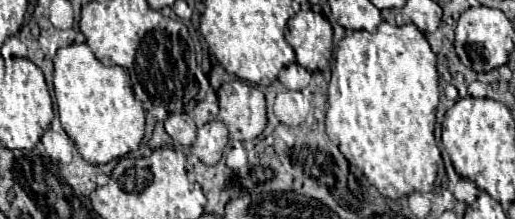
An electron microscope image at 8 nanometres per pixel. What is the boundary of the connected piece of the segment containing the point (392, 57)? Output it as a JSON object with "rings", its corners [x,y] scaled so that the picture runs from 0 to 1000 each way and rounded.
{"rings":[[[744,96],[732,151],[678,142],[654,205],[650,315],[639,370],[635,443],[635,607],[654,607],[658,689],[717,817],[717,836],[740,890],[775,909],[798,872],[829,881],[841,863],[856,744],[856,689],[841,626],[845,507],[852,479],[852,352],[845,242],[806,114],[771,123]]]}

